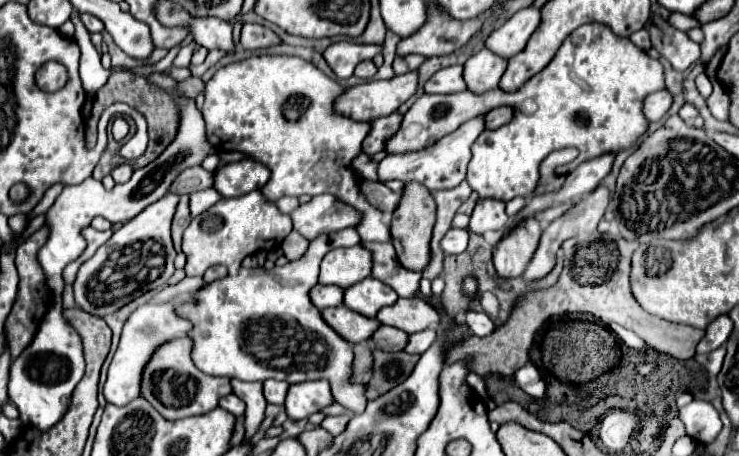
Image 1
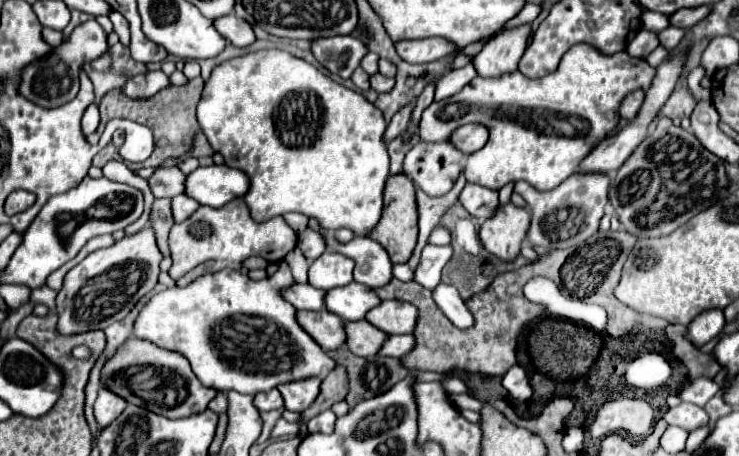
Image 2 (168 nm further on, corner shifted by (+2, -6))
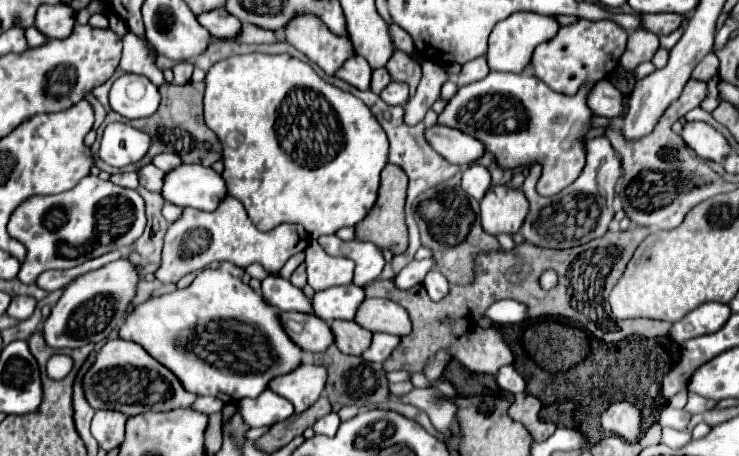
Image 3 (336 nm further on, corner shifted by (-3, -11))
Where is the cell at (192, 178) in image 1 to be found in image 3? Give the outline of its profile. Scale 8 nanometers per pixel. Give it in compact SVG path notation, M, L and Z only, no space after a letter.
M149 164L149 166L143 166L139 170L139 182L143 188L147 188L149 192L157 192L161 194L161 188L163 188L163 182L165 182L165 172L159 170L157 166Z

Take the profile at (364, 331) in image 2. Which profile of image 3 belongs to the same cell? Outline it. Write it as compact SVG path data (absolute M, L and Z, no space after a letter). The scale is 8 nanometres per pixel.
M335 320L331 322L331 330L335 334L337 348L351 356L361 356L371 346L371 340L373 340L373 334L361 328L357 322Z

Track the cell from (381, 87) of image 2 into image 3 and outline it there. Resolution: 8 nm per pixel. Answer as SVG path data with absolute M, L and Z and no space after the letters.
M391 82L383 92L381 92L381 98L387 102L387 104L393 104L393 106L405 106L407 98L409 98L409 86L407 84L401 84L401 82Z

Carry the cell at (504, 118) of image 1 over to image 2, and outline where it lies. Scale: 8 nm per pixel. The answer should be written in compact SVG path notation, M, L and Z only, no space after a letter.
M464 125L458 127L450 139L448 139L458 151L462 151L464 155L472 155L476 151L480 151L486 141L488 141L488 131L482 125Z

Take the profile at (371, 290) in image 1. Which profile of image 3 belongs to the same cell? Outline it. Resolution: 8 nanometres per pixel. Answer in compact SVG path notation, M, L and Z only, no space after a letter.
M355 284L327 288L327 290L315 292L313 314L317 314L327 322L333 322L337 318L353 320L363 300L365 300L365 292Z

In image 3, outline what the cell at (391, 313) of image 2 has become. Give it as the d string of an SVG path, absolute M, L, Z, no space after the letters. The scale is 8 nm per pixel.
M365 298L357 310L355 322L369 332L385 332L395 336L407 336L411 332L411 320L405 308L381 298Z

